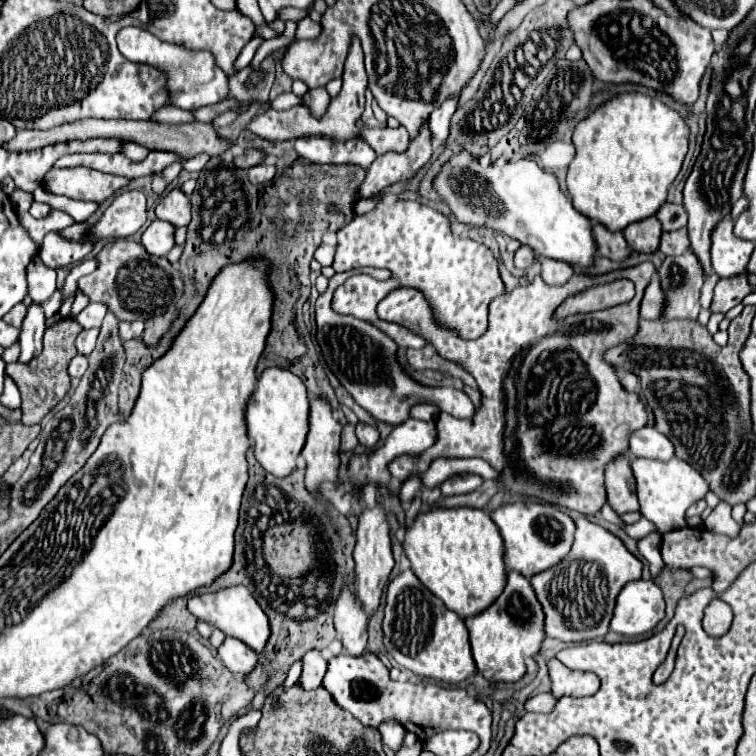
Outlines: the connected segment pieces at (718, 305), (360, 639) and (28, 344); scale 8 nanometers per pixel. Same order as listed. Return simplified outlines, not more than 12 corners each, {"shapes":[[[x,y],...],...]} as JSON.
{"shapes":[[[743,276],[715,284],[711,312],[727,312],[753,288]],[[345,588],[335,630],[349,656],[367,646],[367,614]],[[33,302],[21,324],[21,362],[43,348],[45,314]]]}

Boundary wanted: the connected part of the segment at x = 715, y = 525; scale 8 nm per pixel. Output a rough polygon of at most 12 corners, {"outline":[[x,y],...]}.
{"outline":[[719,502],[705,528],[735,538],[741,524],[733,520],[731,506]]}

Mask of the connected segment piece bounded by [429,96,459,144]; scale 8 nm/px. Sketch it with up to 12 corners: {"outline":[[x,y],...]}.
{"outline":[[459,96],[431,112],[429,126],[437,144],[449,136],[449,118]]}

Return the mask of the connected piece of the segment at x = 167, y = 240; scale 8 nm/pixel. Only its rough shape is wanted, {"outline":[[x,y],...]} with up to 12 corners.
{"outline":[[153,220],[143,232],[149,254],[165,256],[175,240],[165,220]]}

